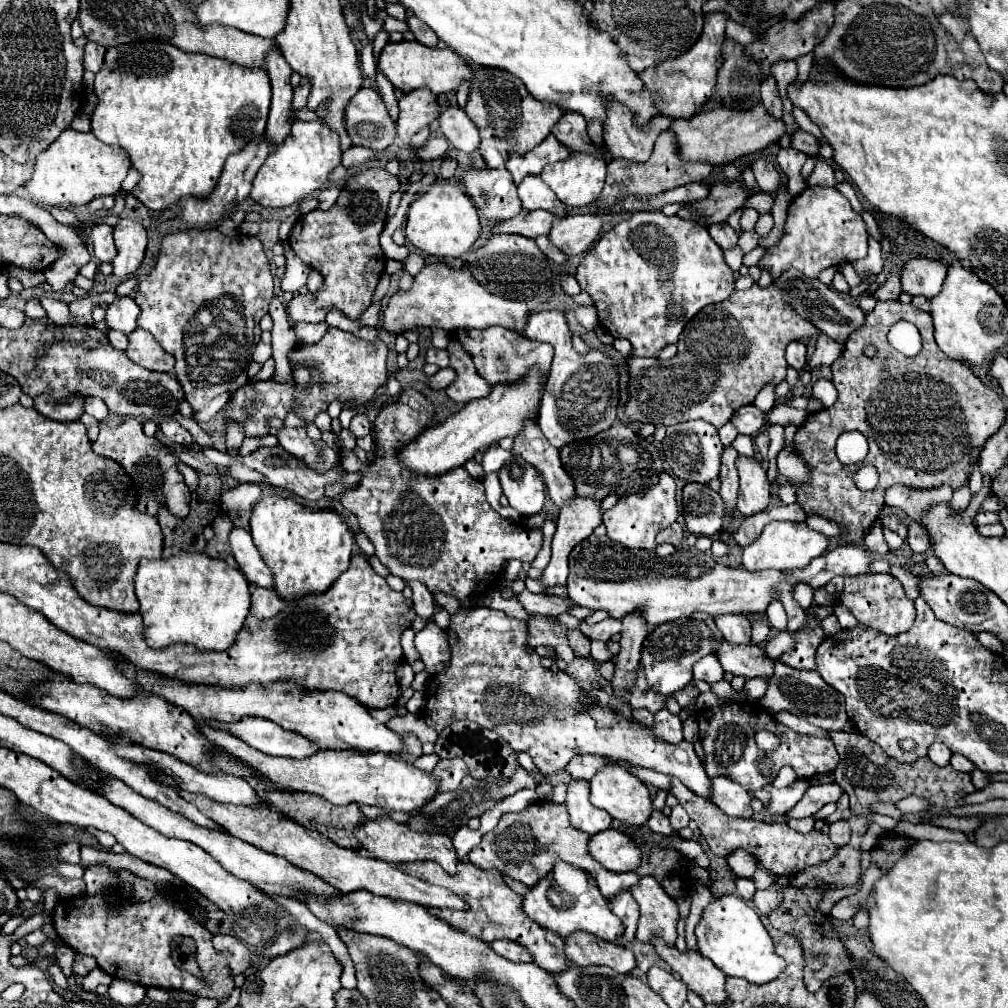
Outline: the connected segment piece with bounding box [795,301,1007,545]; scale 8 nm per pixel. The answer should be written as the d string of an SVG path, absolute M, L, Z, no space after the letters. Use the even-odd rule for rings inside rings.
M877 301L877 307L871 313L867 313L865 323L849 335L845 343L845 351L831 365L833 385L839 391L837 403L829 409L811 413L795 435L795 449L799 457L811 467L809 483L797 485L797 503L805 509L807 515L819 515L837 523L847 543L855 543L855 545L863 543L865 539L863 529L867 527L869 531L873 521L879 519L879 513L885 507L885 491L891 485L907 485L913 489L933 489L941 485L949 485L951 489L963 487L971 477L971 471L977 463L977 457L985 441L993 433L997 433L1007 419L1007 407L1003 399L991 387L983 385L967 365L963 365L961 361L951 361L937 347L933 339L933 331L935 329L933 329L931 313L921 311L913 305L903 305L899 301ZM899 319L917 325L923 337L923 351L917 357L901 355L887 341L889 327ZM867 345L877 347L875 357L865 355ZM855 429L861 431L869 441L869 453L863 463L873 465L879 471L879 483L873 491L857 489L853 481L857 465L843 465L835 455L837 437L845 431L855 431Z

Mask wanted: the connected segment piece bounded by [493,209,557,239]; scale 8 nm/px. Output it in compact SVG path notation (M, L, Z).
M537 209L537 211L527 213L525 217L517 215L509 221L501 221L493 227L493 231L495 233L519 233L523 237L535 239L537 235L547 235L551 231L551 223L553 223L555 217L557 217L555 213Z

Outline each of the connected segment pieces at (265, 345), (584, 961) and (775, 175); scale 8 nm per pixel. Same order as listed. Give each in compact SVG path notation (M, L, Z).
M263 331L261 341L257 343L257 347L253 351L253 361L259 363L259 365L263 365L269 357L271 357L271 333L269 331Z
M583 931L573 933L571 937L565 939L565 953L577 967L605 965L619 973L631 973L637 967L631 949L603 941Z
M757 159L757 161L753 161L751 169L755 173L755 179L757 179L757 185L761 191L775 193L781 187L781 173L773 167L773 163L769 163L765 159Z

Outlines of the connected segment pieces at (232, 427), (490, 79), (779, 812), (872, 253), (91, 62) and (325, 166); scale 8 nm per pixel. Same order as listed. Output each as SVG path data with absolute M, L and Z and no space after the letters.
M227 419L225 423L227 423L227 431L225 431L225 433L227 433L227 453L229 453L231 457L237 457L237 449L241 447L243 437L245 437L243 425L237 423L235 419Z
M487 67L475 69L465 113L479 129L479 151L487 167L491 169L505 167L507 157L511 153L525 155L529 149L537 147L563 115L563 111L557 105L543 105L541 101L535 101L535 97L531 97L525 85L511 73Z
M799 779L799 781L795 781L789 787L773 789L773 797L771 797L769 805L765 807L765 811L769 813L769 817L775 817L775 819L781 817L783 819L797 805L797 801L803 797L803 793L805 793L807 787L809 787L809 783L803 781L803 779Z
M872 237L868 239L868 255L865 260L852 263L857 274L862 277L866 275L876 275L883 269L882 248L880 243Z
M87 41L87 45L85 45L85 69L97 73L103 65L103 55L105 55L103 45L99 45L95 41Z
M295 121L295 129L291 129L291 137L279 147L275 157L267 157L257 177L253 179L253 187L249 197L267 207L287 207L295 205L309 195L317 193L329 179L329 173L341 163L343 149L339 145L339 135L331 131L325 123L317 121Z

